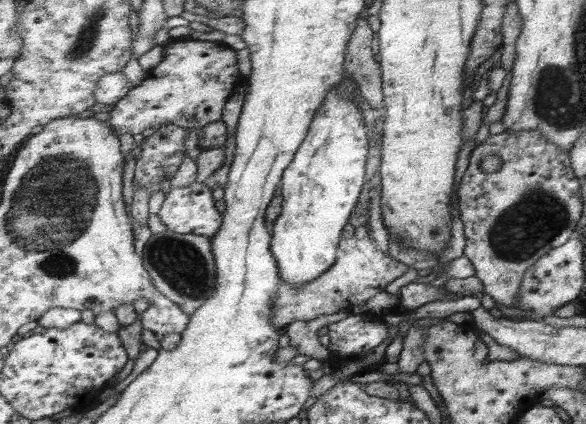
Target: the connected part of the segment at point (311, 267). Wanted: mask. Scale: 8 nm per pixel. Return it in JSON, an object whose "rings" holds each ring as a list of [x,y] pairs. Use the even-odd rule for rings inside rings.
{"rings":[[[337,84],[328,93],[323,106],[316,112],[306,140],[296,153],[295,159],[284,171],[281,184],[282,214],[270,226],[273,234],[271,249],[279,263],[281,282],[291,286],[300,286],[316,280],[336,264],[339,244],[343,239],[342,232],[354,215],[358,206],[356,202],[360,202],[362,188],[366,184],[371,144],[368,127],[363,119],[362,109],[357,104],[357,98],[353,96],[343,98],[339,94],[340,85]]]}

